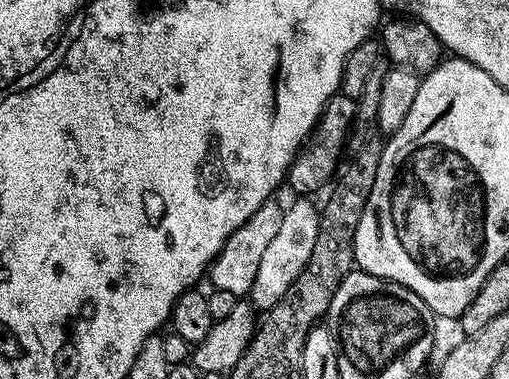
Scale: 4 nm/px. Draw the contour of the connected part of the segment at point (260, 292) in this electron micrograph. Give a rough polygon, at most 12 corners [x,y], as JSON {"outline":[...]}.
{"outline":[[318,203],[284,207],[251,291],[270,310],[307,268],[319,236]]}

